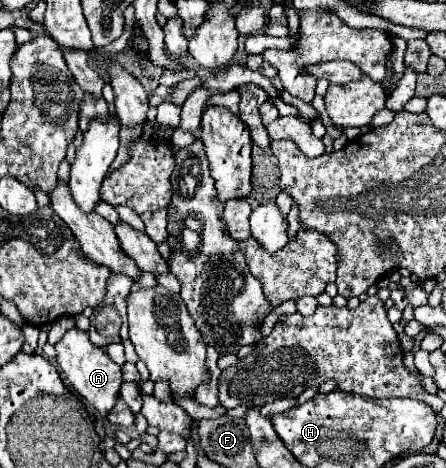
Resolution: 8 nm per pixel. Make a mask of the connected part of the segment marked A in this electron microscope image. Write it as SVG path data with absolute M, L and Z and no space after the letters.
M78 327L70 329L56 343L56 361L58 361L58 367L64 371L66 379L70 381L72 389L76 389L86 401L90 401L102 415L106 415L114 407L116 397L118 397L118 389L122 385L120 365L116 365L104 349L92 345L86 331L80 331Z

